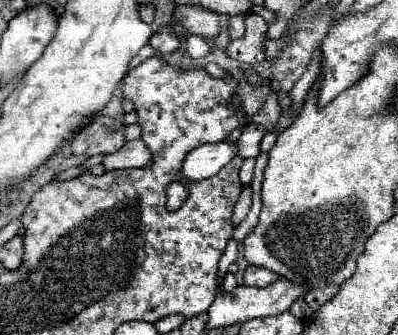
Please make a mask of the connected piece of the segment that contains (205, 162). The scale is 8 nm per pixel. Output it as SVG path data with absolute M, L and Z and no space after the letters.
M226 141L206 143L202 147L192 149L184 157L182 173L186 175L186 179L192 179L192 181L208 179L210 175L218 173L234 155L236 155L234 143L226 143Z

